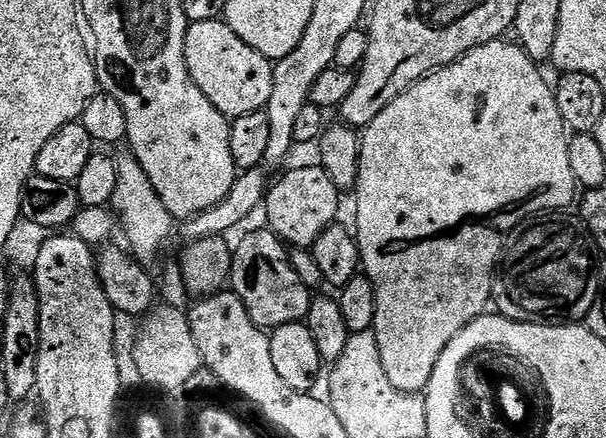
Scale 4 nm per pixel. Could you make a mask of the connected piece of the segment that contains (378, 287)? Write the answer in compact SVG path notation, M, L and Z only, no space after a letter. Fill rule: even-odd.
M507 39L490 41L469 50L464 57L459 57L453 63L435 70L428 77L413 82L405 92L397 95L397 99L393 99L393 103L389 103L389 107L385 107L385 111L377 115L377 119L373 119L373 123L369 123L366 129L362 130L359 143L359 174L356 176L353 190L353 233L359 243L362 272L375 289L373 332L377 339L377 347L381 350L381 363L385 366L385 375L389 375L389 383L393 383L397 391L422 394L433 375L433 367L437 367L441 351L449 347L449 339L453 339L457 331L461 331L488 312L493 301L491 282L501 257L501 250L504 248L503 233L509 232L514 225L522 226L522 221L534 213L543 213L546 209L563 209L566 205L576 204L577 186L573 179L573 170L569 167L569 133L561 119L561 111L557 111L557 99L552 82L547 82L539 69L542 68L532 61L518 44L511 42L510 45Z

